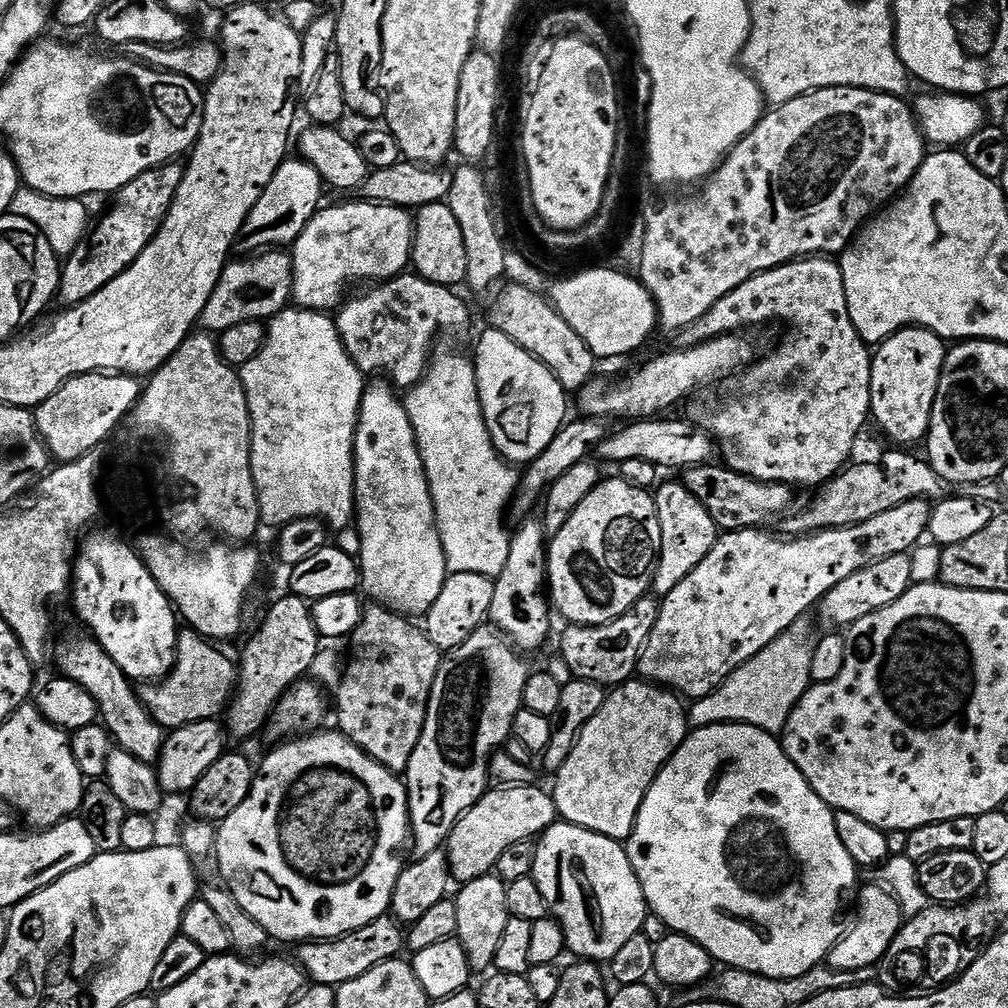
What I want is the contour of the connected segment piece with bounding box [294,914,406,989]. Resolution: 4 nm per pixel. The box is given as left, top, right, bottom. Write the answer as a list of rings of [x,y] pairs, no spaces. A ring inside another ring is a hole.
[[[389,914],[370,922],[370,926],[362,926],[362,930],[354,930],[337,940],[305,940],[304,943],[295,945],[294,960],[303,968],[305,977],[312,984],[324,984],[328,988],[337,989],[346,982],[354,982],[354,978],[362,978],[366,970],[374,970],[374,966],[382,962],[397,959],[405,948],[405,925]]]

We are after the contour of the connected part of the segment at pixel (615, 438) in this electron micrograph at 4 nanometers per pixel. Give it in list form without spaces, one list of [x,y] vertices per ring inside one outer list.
[[[654,418],[640,420],[635,424],[628,424],[622,432],[615,431],[602,442],[598,449],[598,456],[605,465],[624,464],[627,460],[641,460],[644,464],[653,464],[656,468],[699,468],[707,465],[717,455],[718,444],[703,427],[695,428],[684,420],[664,420],[668,418]]]

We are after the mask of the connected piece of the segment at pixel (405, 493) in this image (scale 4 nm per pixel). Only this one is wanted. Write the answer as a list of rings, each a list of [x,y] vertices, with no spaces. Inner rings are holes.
[[[372,382],[365,387],[364,397],[360,403],[360,422],[356,426],[354,517],[354,528],[360,531],[358,563],[362,577],[362,592],[369,601],[400,616],[424,618],[427,617],[430,606],[434,606],[438,594],[442,594],[442,586],[447,582],[450,573],[446,566],[446,554],[436,525],[434,502],[424,469],[424,459],[414,434],[414,426],[410,422],[407,410],[404,409],[404,400],[395,394],[397,395],[387,383]]]

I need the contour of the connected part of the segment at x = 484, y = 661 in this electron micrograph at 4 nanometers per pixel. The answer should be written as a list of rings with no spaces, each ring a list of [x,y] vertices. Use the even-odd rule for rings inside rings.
[[[485,626],[441,659],[438,678],[434,678],[434,686],[430,690],[422,738],[418,738],[418,746],[414,746],[406,773],[410,840],[413,845],[416,843],[417,857],[441,851],[462,814],[466,814],[466,810],[470,810],[470,806],[489,791],[492,758],[513,735],[515,716],[524,703],[530,667],[519,655],[523,656],[495,627]]]

